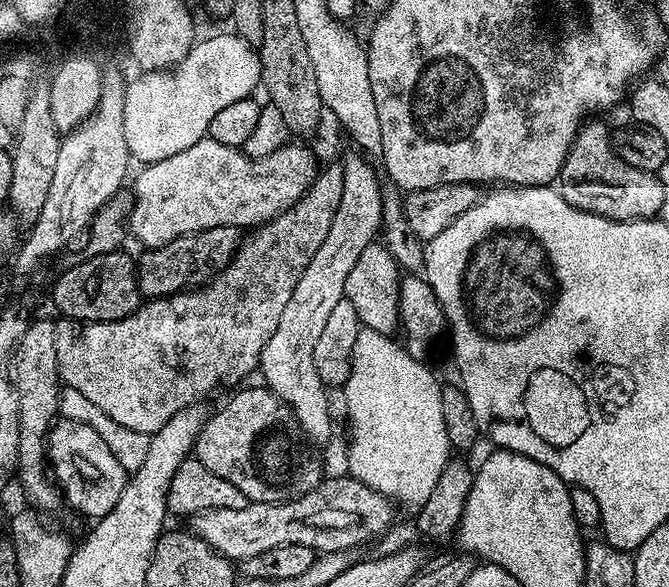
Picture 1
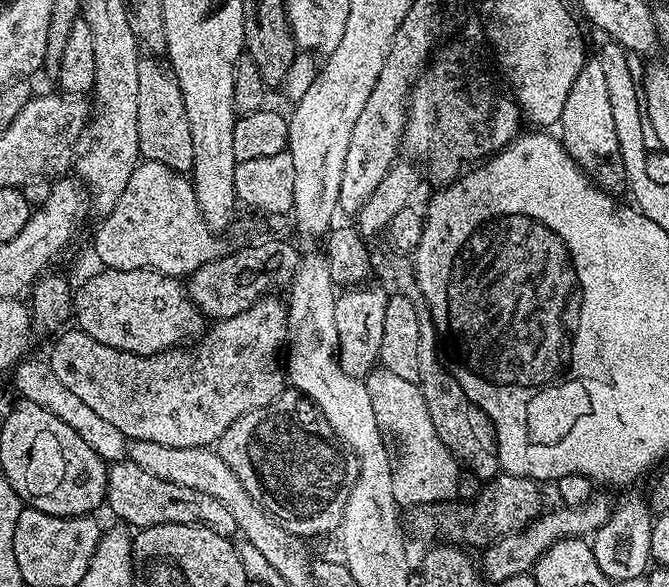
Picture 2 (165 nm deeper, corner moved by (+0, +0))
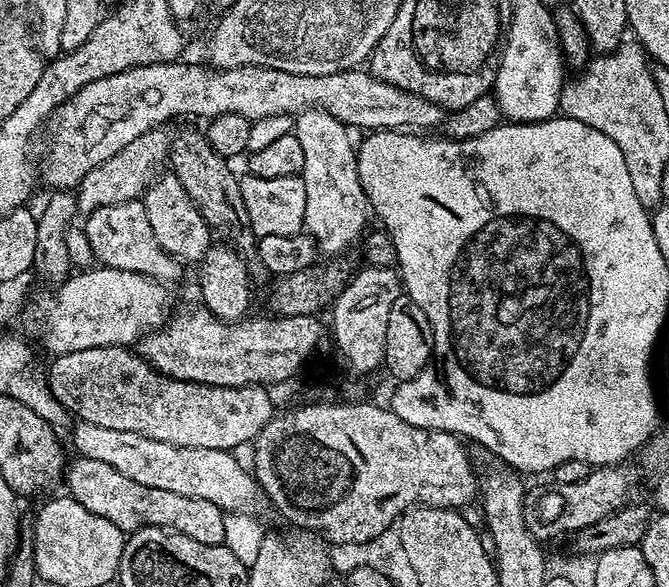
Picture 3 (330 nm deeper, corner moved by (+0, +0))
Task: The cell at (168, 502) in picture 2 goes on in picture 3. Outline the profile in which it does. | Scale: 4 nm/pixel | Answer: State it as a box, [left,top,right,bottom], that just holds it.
[66,455,226,543]

